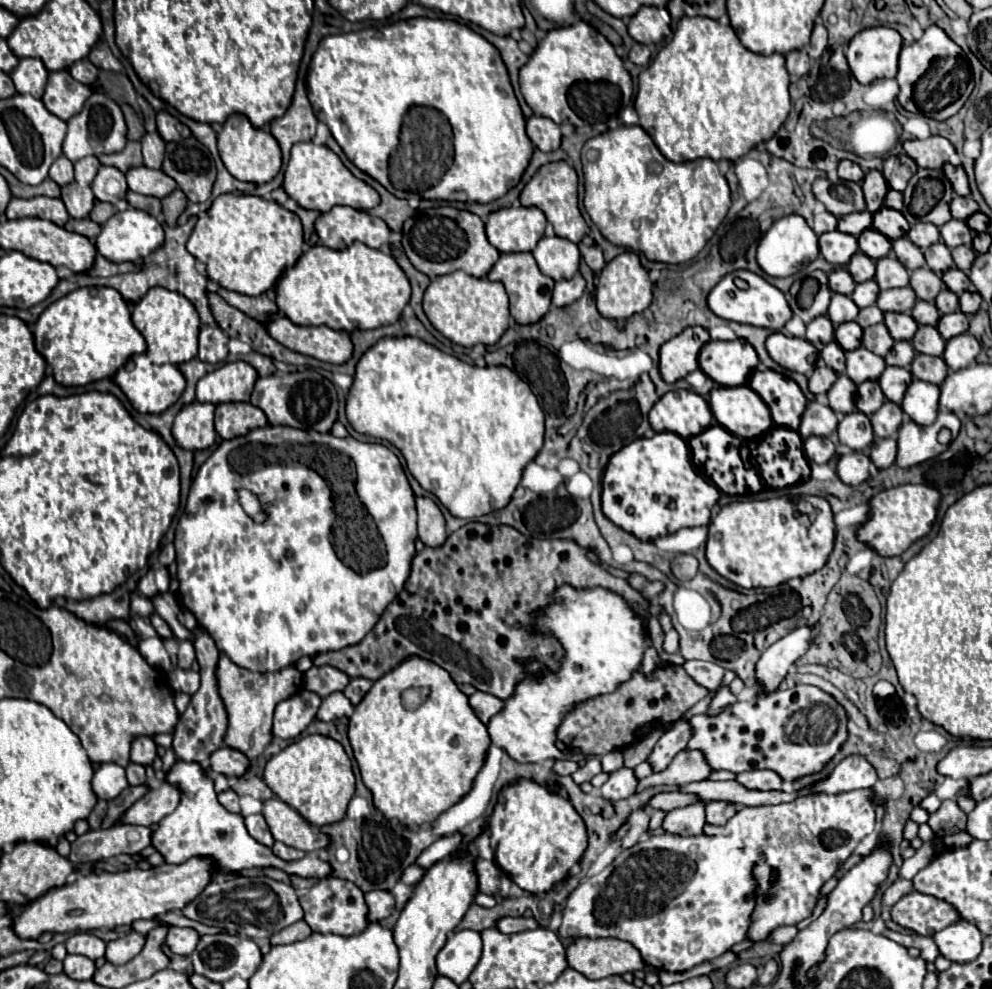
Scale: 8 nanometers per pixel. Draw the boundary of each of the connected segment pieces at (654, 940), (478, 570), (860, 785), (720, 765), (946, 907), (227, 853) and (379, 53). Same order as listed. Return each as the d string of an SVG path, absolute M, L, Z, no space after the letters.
M669 833L665 835L657 835L657 837L649 837L647 841L639 841L637 845L633 845L631 849L625 849L615 861L613 865L605 867L601 873L589 877L585 883L581 883L575 891L571 891L561 915L563 915L563 923L559 927L559 935L561 937L569 937L569 939L581 939L581 937L589 937L589 939L597 939L597 937L615 937L621 941L629 941L633 943L643 961L655 969L665 969L665 971L687 971L703 961L711 961L719 955L723 955L731 945L739 943L745 939L745 929L749 929L749 913L753 911L753 899L747 899L753 893L753 859L749 857L749 853L745 853L745 849L741 849L731 837L673 837Z
M467 523L451 533L443 547L425 547L415 555L405 589L399 593L397 601L385 609L377 625L361 643L351 645L349 649L321 653L313 657L313 665L331 665L349 677L377 681L407 657L421 657L443 667L457 685L469 683L479 691L505 699L509 693L513 693L513 685L525 677L525 669L515 663L517 657L537 657L547 669L557 669L557 661L563 653L561 645L557 645L553 637L529 635L529 631L533 625L533 611L541 609L541 605L549 601L549 589L553 589L553 585L561 585L561 581L569 581L569 585L577 585L577 589L589 585L613 589L615 593L621 593L633 605L633 609L641 613L641 617L645 617L645 623L649 621L649 603L641 597L641 593L631 589L625 579L613 577L605 569L597 567L577 543L565 539L529 539L507 525L491 527L485 523Z
M849 755L847 759L843 759L833 773L813 785L811 789L803 789L799 791L801 795L813 793L813 791L825 791L825 793L843 793L843 791L855 791L855 789L867 789L873 787L877 781L877 773L871 767L871 763L863 757L863 755Z
M795 685L785 691L755 695L751 701L737 701L719 715L693 715L689 719L691 739L687 751L701 751L711 771L775 771L783 781L795 781L819 773L847 741L847 713L825 691L813 685Z
M911 891L893 905L891 919L917 935L933 937L937 931L961 921L961 915L943 899Z
M177 761L169 773L169 781L179 785L181 803L179 807L159 821L157 829L151 835L151 845L163 855L163 861L169 865L181 865L191 857L207 857L217 867L223 869L251 869L251 867L277 867L285 873L295 873L301 877L327 877L329 865L317 853L307 855L299 861L283 861L273 855L273 851L257 843L245 827L243 815L229 813L219 801L213 789L211 777L205 773L203 765L181 765Z
M415 17L415 19L407 19L407 21L397 21L397 23L391 23L391 25L367 27L359 31L353 31L353 33L329 35L319 43L319 49L315 51L315 55L311 59L311 65L309 65L309 77L307 77L309 101L313 105L313 111L315 111L317 119L325 121L325 125L329 127L331 135L335 137L335 141L343 149L343 153L349 157L349 161L357 169L361 169L363 173L367 173L369 177L379 181L387 191L393 191L393 187L395 187L395 189L401 189L401 191L407 191L407 193L415 193L415 195L419 195L423 199L429 199L429 201L491 203L491 201L503 197L511 187L515 187L521 181L521 175L529 167L529 161L531 161L531 155L533 155L533 149L535 149L535 145L531 143L531 139L525 133L525 117L523 117L523 111L521 111L521 107L517 103L517 97L513 93L509 73L502 58L498 56L501 56L499 51L493 49L493 45L489 41L485 41L479 33L471 31L467 25L461 25L461 23L449 21L449 19Z

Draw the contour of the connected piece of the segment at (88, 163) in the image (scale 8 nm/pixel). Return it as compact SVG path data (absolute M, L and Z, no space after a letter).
M85 157L81 161L75 163L75 181L79 185L89 185L93 181L93 177L97 175L99 169L99 161L97 157Z

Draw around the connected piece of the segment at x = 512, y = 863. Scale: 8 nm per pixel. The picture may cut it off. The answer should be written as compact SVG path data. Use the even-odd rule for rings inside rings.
M515 781L499 791L495 811L489 819L495 863L521 889L539 895L561 883L569 869L579 863L587 849L587 831L581 815L563 799L535 781Z

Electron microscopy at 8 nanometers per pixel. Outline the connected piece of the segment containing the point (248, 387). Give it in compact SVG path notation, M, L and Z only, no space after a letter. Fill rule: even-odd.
M227 363L201 377L201 381L197 383L197 401L213 405L249 401L255 381L257 371L249 363Z

